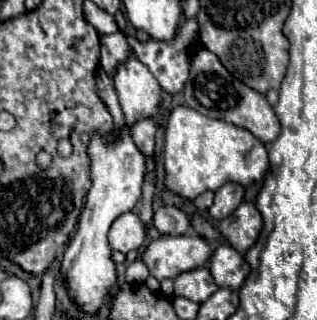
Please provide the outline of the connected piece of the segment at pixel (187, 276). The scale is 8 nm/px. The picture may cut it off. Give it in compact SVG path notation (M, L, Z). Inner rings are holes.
M206 266L182 272L174 278L174 294L190 298L192 302L204 302L210 294L214 294L218 286L212 280L212 274Z

